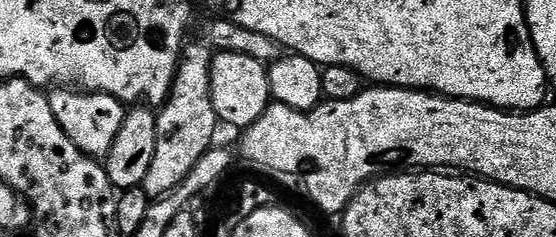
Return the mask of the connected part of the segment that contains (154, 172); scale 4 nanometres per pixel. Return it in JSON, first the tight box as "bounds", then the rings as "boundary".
{"bounds":[144,42,219,198],"boundary":[[[204,42],[186,43],[181,53],[181,65],[177,68],[177,73],[173,79],[173,85],[169,91],[169,96],[164,104],[160,105],[157,112],[157,141],[155,142],[155,159],[151,161],[151,170],[147,170],[147,178],[144,182],[144,190],[151,198],[168,196],[174,192],[179,185],[191,174],[191,170],[203,158],[203,154],[214,147],[219,129],[217,111],[211,100],[212,88],[212,66],[215,52]]]}

